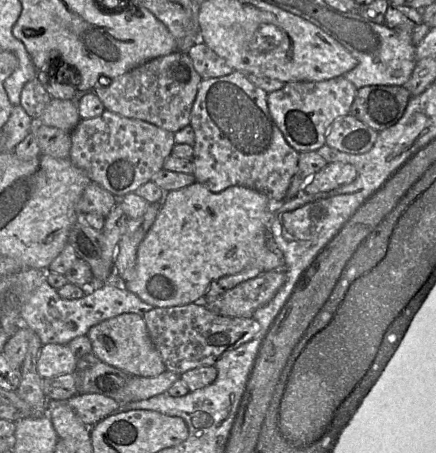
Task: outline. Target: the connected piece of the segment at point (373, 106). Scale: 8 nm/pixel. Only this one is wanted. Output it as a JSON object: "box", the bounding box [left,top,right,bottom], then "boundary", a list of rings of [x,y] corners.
{"box":[350,86,411,132],"boundary":[[[364,86],[357,89],[350,114],[380,132],[399,121],[411,97],[405,86]]]}

